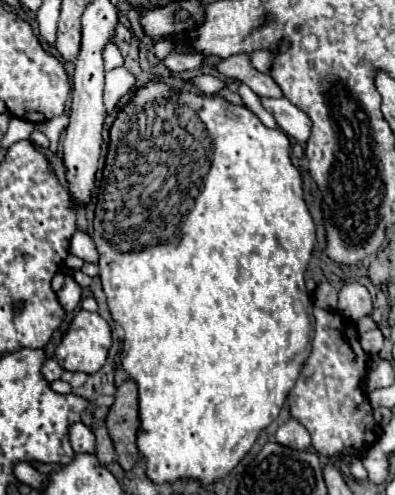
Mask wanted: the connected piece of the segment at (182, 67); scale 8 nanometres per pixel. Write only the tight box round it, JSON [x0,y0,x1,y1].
[162,53,204,71]

